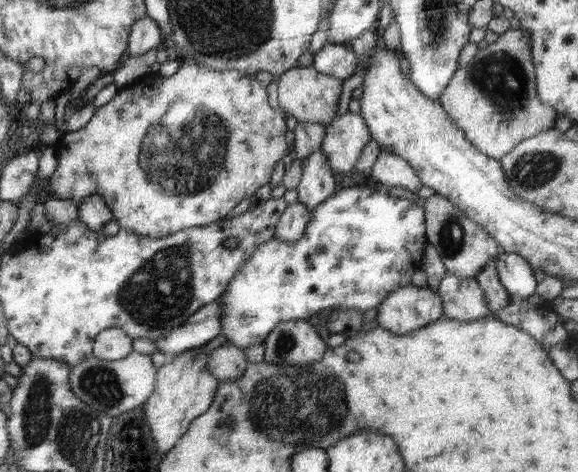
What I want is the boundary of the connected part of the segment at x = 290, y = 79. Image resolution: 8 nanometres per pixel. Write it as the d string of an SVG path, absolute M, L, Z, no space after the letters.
M313 66L305 68L292 68L278 76L278 100L279 106L288 115L294 116L302 122L314 122L314 124L329 124L338 114L338 101L342 92L342 79L328 76Z

